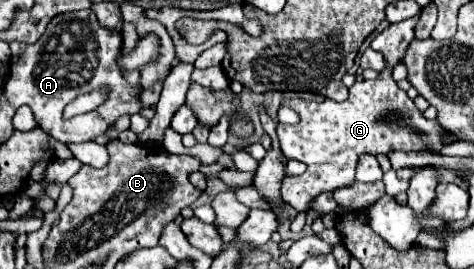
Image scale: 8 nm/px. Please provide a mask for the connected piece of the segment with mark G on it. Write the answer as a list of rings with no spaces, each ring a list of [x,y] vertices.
[[[389,68],[383,70],[377,80],[353,84],[345,102],[335,102],[331,98],[325,98],[323,102],[285,98],[281,104],[293,108],[301,118],[299,124],[277,124],[277,136],[285,158],[307,164],[307,170],[301,176],[283,178],[281,196],[297,212],[305,212],[317,194],[351,184],[361,154],[387,154],[389,150],[439,154],[443,150],[443,144],[439,142],[439,138],[443,138],[443,128],[437,118],[427,120],[423,112],[417,110],[413,100],[397,88]]]

